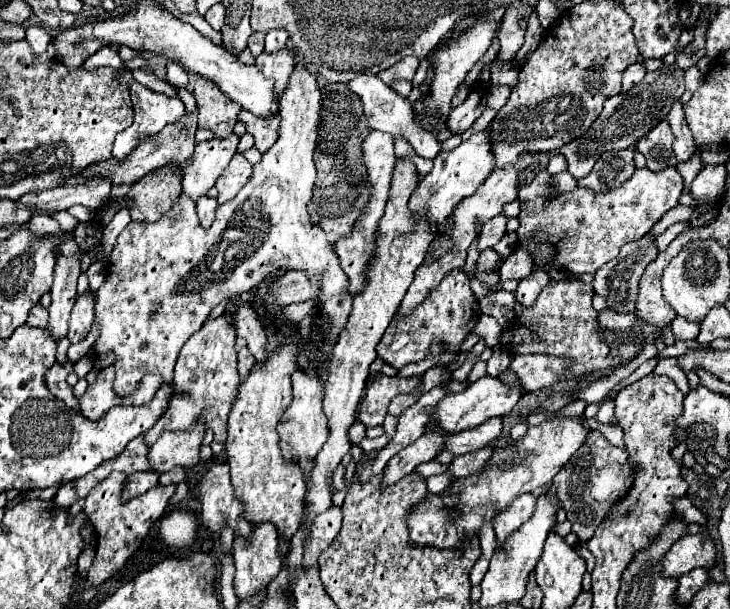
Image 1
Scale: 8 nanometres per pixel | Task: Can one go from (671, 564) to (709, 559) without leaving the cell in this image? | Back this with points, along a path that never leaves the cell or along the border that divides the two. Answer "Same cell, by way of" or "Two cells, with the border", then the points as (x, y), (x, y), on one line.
Same cell, by way of (697, 549)

